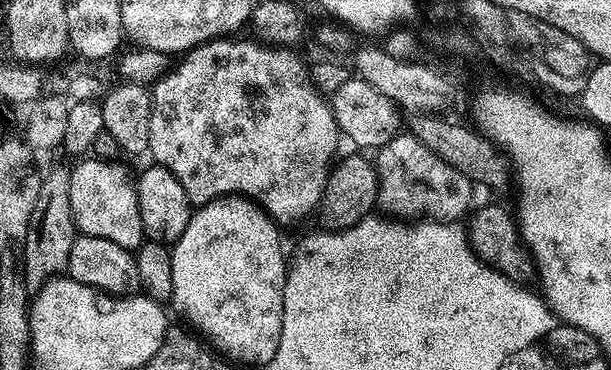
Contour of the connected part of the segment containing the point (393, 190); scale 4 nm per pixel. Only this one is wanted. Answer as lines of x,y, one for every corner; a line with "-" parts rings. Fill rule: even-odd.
401,132
380,147
373,160
378,190
376,209
384,217
395,220
413,220
424,206
429,206
428,217
436,221
455,222
471,202
473,183
432,154
412,135
-
409,218
409,219
403,219

